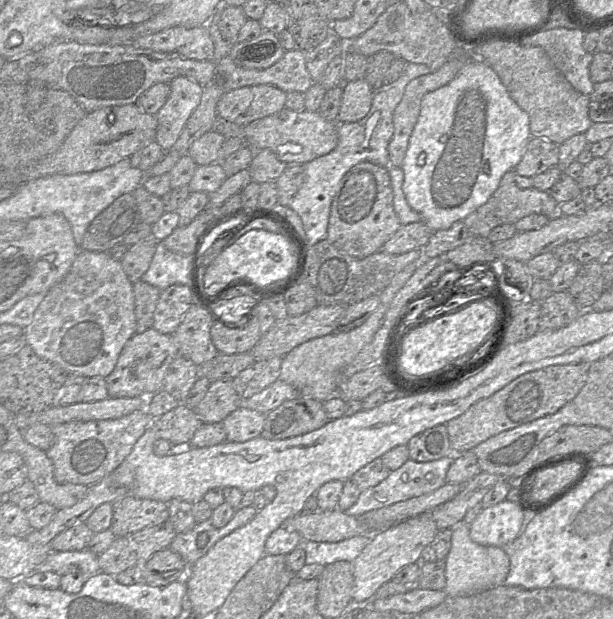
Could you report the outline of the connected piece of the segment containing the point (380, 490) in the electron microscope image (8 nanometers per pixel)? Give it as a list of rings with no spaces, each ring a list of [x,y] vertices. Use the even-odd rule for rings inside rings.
[[[454,454],[429,462],[417,462],[409,458],[400,468],[391,471],[379,484],[361,491],[356,503],[345,513],[358,517],[368,511],[431,493],[447,483],[446,475],[453,460]]]

